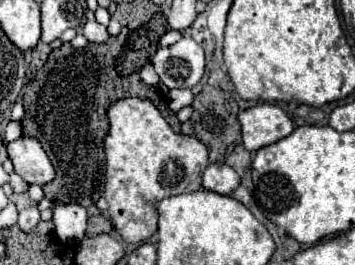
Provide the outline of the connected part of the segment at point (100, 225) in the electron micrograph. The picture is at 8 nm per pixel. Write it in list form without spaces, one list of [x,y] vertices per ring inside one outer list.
[[[98,214],[88,220],[88,232],[90,232],[90,236],[102,234],[102,232],[112,232],[112,224],[104,214]]]

